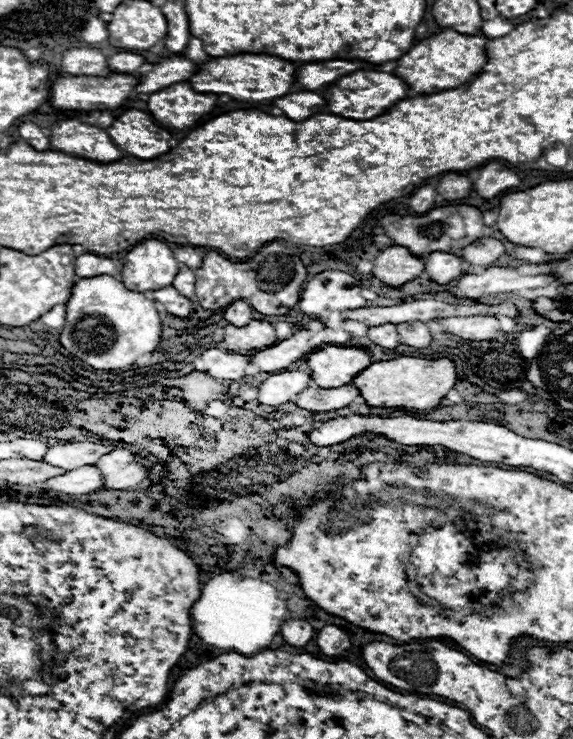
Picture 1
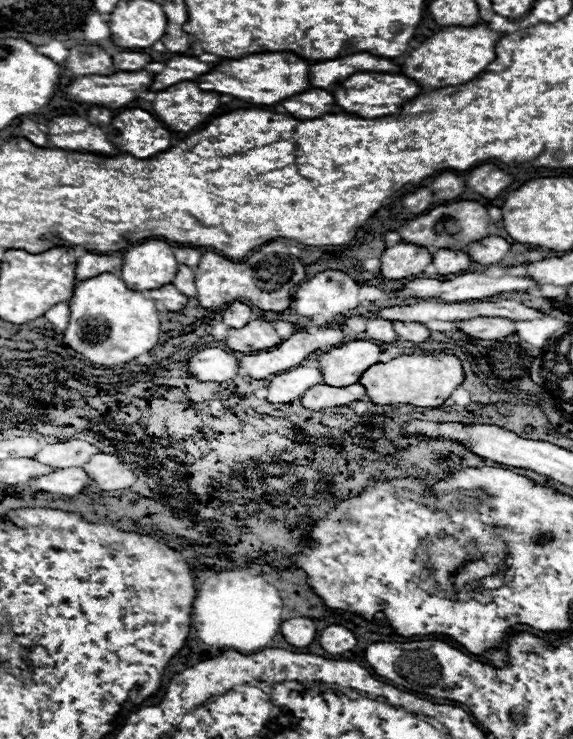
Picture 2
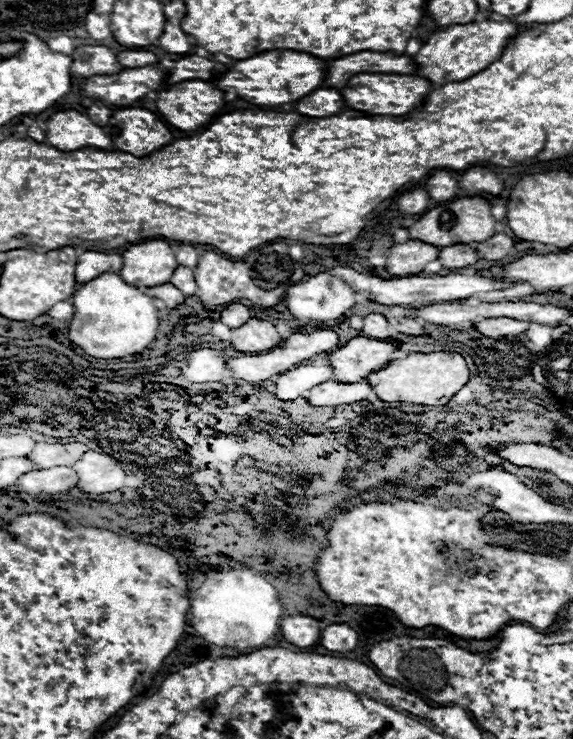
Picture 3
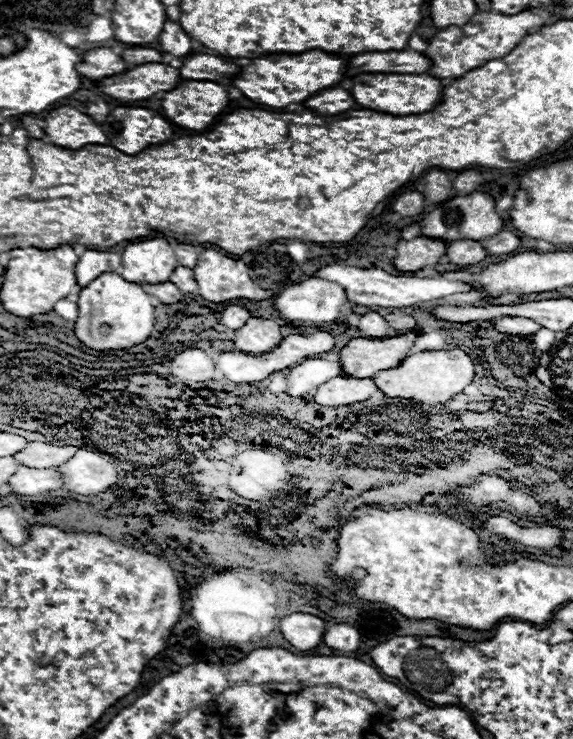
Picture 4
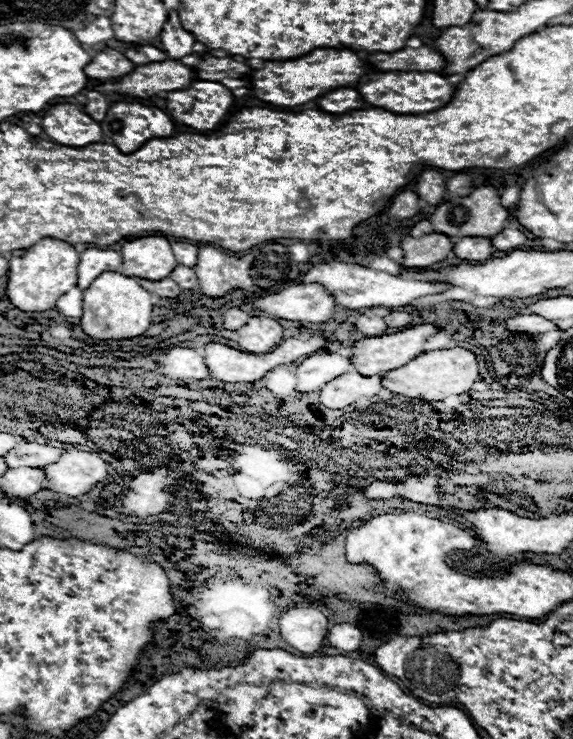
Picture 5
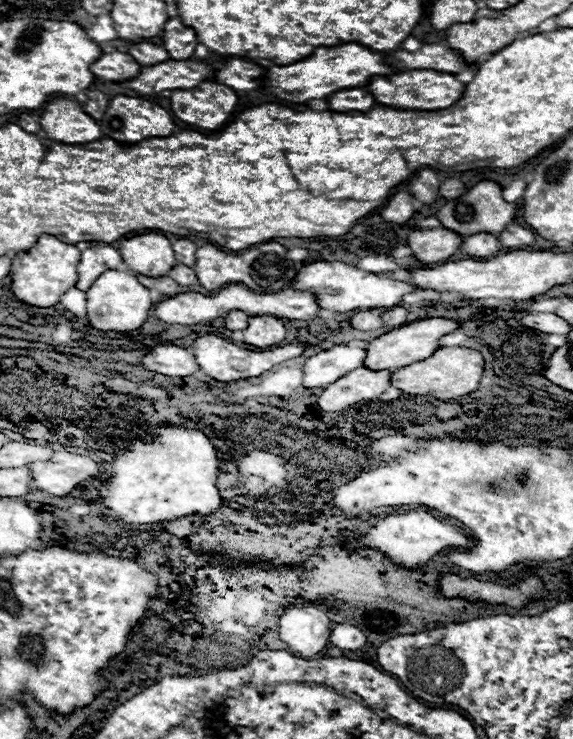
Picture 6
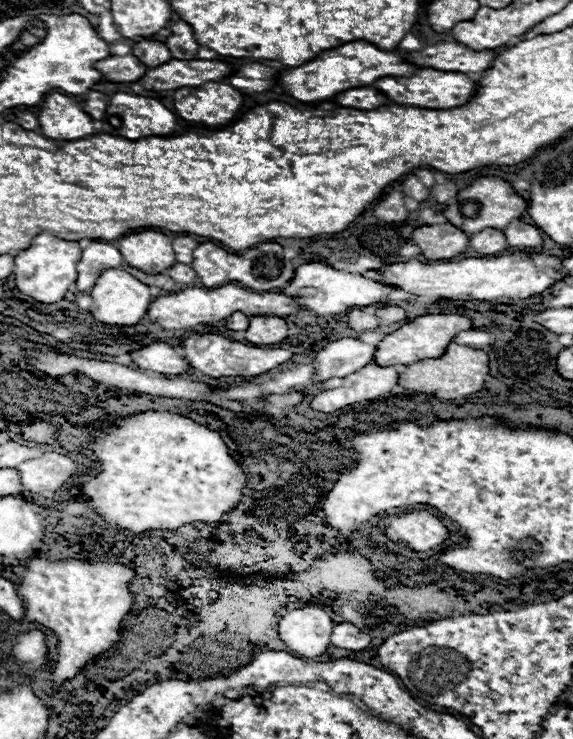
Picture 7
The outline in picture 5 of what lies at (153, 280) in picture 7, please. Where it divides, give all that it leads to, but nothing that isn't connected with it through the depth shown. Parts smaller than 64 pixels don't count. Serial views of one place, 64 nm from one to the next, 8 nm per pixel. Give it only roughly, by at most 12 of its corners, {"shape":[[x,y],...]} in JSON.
{"shape":[[170,278],[160,282],[140,280],[148,292],[160,298],[178,298],[182,290]]}

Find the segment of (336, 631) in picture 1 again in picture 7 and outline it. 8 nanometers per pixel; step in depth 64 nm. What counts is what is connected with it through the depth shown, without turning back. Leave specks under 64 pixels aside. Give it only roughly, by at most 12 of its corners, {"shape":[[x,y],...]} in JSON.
{"shape":[[350,622],[336,624],[332,644],[364,650],[370,636]]}

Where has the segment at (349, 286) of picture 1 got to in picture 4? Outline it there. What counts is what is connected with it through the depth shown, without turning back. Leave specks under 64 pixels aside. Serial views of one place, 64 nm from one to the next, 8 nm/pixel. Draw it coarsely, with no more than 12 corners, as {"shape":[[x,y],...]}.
{"shape":[[308,278],[274,300],[286,320],[334,322],[348,304],[340,284]]}

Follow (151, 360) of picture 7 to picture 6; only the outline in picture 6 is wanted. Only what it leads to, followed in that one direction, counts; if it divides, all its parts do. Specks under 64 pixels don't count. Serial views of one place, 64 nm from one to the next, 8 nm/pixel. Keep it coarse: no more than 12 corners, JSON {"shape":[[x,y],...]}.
{"shape":[[174,344],[152,348],[146,370],[184,378],[200,372],[194,352]]}

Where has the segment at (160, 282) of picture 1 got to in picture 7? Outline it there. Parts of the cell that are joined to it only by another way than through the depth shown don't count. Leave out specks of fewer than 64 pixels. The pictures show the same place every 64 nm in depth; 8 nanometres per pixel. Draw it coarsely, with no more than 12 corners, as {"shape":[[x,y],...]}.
{"shape":[[143,229],[120,238],[124,262],[148,274],[176,264],[172,242]]}

